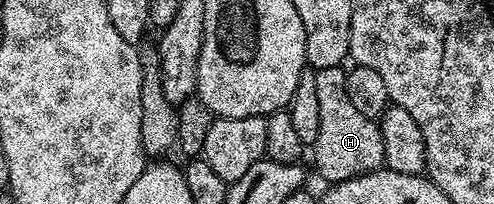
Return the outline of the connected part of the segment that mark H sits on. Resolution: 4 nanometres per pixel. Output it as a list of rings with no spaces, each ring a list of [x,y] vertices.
[[[340,65],[323,67],[315,72],[315,88],[319,91],[319,139],[311,147],[313,165],[325,183],[346,181],[374,173],[385,164],[381,126],[374,118],[362,115],[347,99],[346,70]]]

